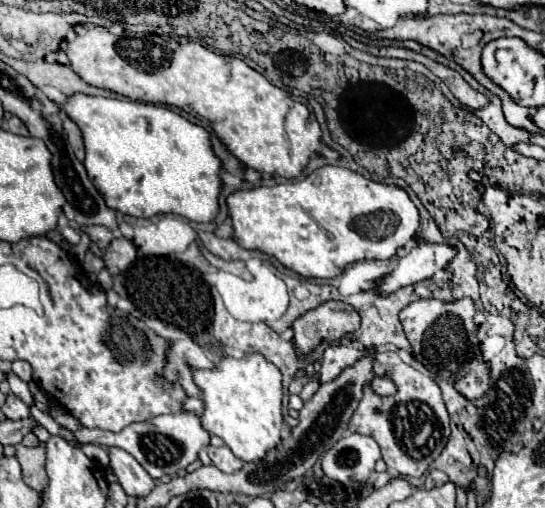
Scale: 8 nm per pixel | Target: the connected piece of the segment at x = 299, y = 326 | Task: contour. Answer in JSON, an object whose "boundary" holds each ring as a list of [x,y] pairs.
{"boundary":[[[324,302],[304,316],[296,318],[292,324],[296,356],[302,360],[310,356],[320,342],[340,340],[342,336],[358,330],[360,316],[346,302]]]}

